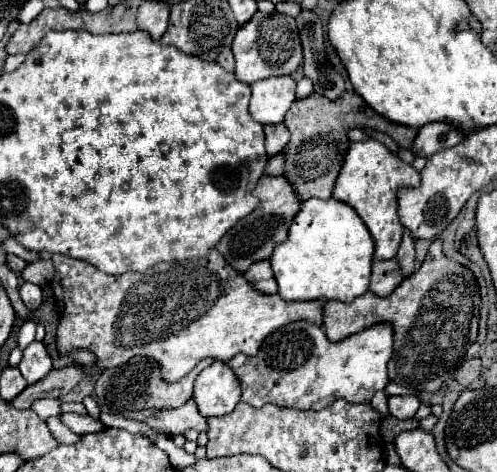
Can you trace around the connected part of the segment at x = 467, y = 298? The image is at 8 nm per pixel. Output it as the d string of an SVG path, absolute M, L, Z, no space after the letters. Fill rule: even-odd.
M436 239L420 269L406 277L388 297L364 293L350 303L326 301L322 325L330 341L342 341L376 323L390 323L394 327L394 355L388 363L390 381L416 391L438 391L478 337L478 311L480 293L474 275L460 263L444 257L442 241Z

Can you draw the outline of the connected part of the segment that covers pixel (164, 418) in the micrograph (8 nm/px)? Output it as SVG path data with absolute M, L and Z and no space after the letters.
M192 399L188 403L184 403L182 407L174 409L174 411L158 411L158 415L146 419L146 423L152 429L156 429L160 433L166 433L170 437L182 435L188 429L196 429L196 431L206 431L208 429L208 419L198 415L198 409L194 407Z

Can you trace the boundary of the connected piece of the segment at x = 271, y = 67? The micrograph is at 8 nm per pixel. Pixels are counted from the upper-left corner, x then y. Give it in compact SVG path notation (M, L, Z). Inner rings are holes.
M258 11L254 19L246 23L246 27L238 29L232 41L232 51L236 57L236 79L248 85L274 75L290 75L298 65L302 65L302 45L296 23L292 17L278 11L272 15Z

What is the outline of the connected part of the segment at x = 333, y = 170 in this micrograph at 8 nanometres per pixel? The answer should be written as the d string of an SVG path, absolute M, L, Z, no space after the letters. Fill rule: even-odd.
M344 91L336 101L330 101L318 93L312 93L304 99L296 99L290 111L286 113L284 125L288 127L292 137L284 147L284 173L282 175L294 187L294 193L298 195L300 201L306 201L310 197L320 197L320 199L332 197L336 177L344 163L346 133L350 129L364 127L364 129L382 131L390 135L402 149L410 149L416 137L414 129L382 119L382 115L370 109L356 91ZM320 137L324 137L328 143L320 143Z

